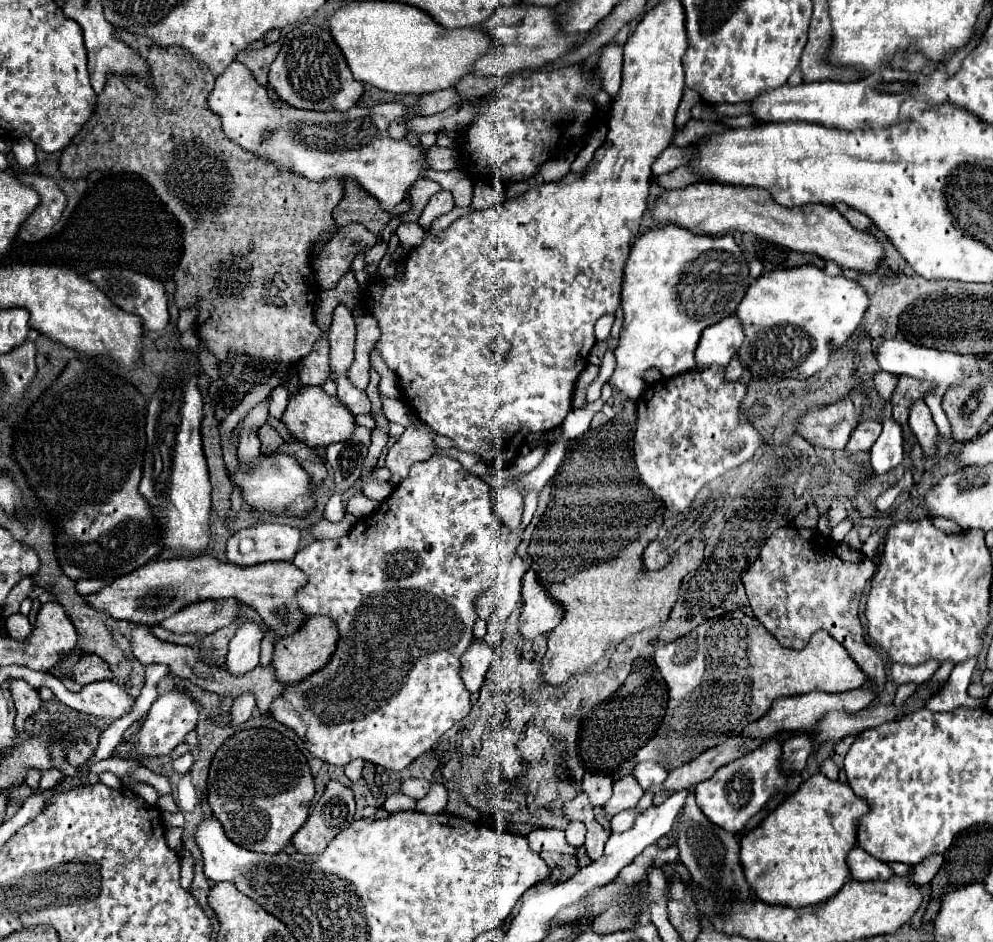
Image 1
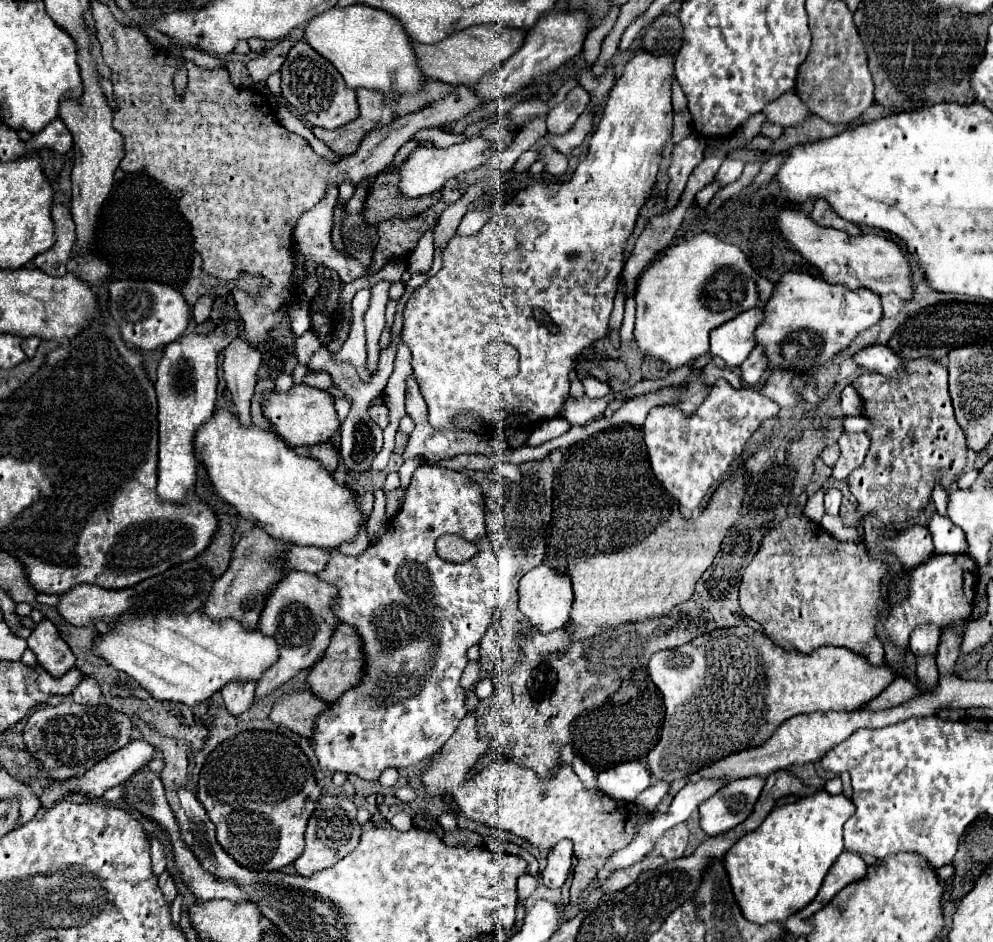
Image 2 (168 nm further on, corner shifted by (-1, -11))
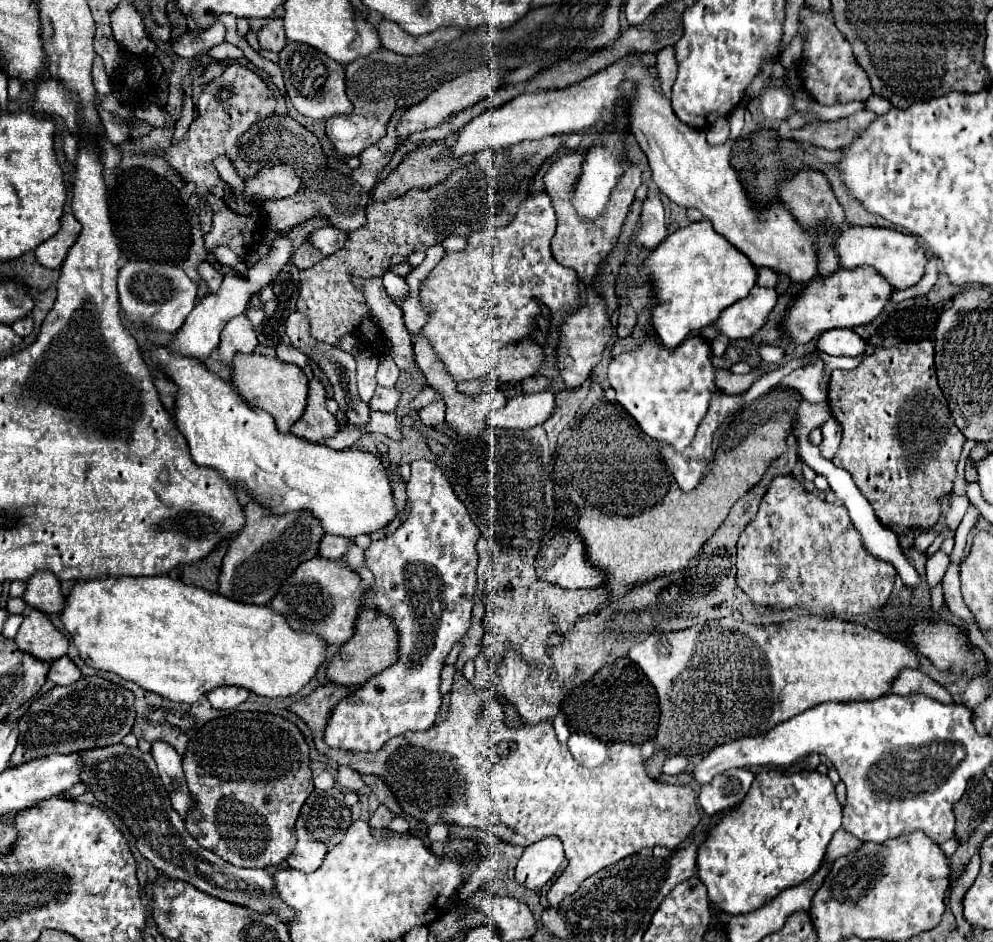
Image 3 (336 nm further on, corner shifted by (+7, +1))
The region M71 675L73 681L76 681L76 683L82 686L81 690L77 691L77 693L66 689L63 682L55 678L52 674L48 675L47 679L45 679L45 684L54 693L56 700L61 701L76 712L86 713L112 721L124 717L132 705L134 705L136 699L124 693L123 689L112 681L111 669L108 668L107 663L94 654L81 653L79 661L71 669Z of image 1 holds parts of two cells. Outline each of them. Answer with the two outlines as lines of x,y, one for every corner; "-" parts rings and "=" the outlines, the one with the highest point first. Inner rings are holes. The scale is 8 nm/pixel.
82,654
71,669
73,681
84,686
104,679
112,680
111,669
107,663
94,654
=
52,674
45,679
45,684
54,693
56,700
70,709
108,721
124,717
136,700
124,693
114,681
107,679
88,683
77,693
66,689
63,682

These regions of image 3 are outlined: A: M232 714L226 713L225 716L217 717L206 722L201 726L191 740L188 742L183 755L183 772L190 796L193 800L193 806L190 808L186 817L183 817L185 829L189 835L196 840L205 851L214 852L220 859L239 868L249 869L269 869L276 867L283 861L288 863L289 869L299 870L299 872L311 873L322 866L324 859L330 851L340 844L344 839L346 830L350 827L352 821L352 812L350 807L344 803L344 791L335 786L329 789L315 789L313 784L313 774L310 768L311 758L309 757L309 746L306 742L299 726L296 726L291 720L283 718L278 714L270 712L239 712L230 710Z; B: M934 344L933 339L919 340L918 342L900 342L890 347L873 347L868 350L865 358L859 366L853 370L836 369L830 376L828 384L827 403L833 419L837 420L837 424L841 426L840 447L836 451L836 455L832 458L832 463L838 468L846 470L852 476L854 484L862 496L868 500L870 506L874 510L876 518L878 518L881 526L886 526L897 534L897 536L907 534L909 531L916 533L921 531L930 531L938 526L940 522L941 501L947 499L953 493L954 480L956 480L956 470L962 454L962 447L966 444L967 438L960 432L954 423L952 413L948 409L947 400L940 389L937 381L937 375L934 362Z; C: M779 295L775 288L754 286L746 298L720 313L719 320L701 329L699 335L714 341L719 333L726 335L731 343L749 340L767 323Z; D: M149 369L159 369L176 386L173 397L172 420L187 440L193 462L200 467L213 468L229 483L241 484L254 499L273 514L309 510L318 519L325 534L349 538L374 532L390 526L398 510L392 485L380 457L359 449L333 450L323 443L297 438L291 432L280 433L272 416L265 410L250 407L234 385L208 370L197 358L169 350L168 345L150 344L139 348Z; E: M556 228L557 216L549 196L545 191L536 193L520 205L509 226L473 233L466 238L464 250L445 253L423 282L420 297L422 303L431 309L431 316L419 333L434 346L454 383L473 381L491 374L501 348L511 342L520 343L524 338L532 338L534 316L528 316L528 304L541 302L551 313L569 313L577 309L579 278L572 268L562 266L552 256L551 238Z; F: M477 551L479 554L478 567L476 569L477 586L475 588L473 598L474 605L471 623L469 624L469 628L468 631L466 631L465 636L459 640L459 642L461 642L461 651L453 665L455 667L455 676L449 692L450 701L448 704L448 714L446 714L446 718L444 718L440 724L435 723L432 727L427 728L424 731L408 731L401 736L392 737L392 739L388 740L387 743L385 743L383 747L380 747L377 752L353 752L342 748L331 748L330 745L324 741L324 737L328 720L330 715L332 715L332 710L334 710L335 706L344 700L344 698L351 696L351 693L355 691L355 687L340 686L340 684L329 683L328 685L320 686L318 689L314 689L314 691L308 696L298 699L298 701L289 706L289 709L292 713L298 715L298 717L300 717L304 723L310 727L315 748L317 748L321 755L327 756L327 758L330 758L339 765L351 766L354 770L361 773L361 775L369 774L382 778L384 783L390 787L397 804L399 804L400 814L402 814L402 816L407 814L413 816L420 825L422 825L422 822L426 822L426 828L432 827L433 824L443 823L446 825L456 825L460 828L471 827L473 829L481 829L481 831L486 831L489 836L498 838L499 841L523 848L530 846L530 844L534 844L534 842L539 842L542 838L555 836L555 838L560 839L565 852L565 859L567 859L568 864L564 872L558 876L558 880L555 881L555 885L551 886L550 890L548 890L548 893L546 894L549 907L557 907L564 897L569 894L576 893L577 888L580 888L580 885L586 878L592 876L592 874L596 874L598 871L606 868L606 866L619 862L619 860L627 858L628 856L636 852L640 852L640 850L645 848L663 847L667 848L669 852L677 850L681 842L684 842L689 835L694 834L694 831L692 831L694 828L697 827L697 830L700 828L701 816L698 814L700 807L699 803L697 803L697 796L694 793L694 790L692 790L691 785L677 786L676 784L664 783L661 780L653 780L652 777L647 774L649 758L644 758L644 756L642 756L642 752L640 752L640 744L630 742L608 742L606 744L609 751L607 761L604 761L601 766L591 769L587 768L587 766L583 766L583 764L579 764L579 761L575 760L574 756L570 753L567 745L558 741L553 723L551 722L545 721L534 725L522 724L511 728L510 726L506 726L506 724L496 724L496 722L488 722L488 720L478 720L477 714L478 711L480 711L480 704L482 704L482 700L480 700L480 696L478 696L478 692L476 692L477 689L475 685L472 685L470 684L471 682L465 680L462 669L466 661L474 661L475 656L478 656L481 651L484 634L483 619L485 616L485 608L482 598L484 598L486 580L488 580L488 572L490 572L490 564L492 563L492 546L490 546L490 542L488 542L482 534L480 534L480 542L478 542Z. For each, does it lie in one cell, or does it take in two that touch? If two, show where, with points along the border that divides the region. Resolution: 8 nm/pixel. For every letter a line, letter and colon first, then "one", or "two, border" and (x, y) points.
A: two, border (314, 788), (301, 805), (294, 825), (295, 847), (285, 860)
B: one
C: one
D: one
E: one
F: one

